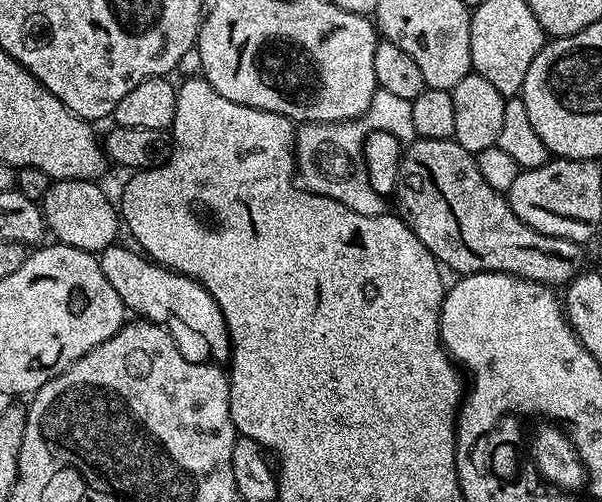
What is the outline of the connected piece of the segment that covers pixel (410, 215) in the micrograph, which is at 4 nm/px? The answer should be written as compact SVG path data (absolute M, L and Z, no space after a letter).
M417 138L408 143L395 173L398 174L397 202L401 205L400 213L438 263L445 268L450 266L454 275L499 272L541 282L545 286L564 288L586 265L585 254L581 251L584 250L582 243L547 236L523 224L523 220L519 220L519 216L515 216L515 212L509 207L508 197L502 191L491 188L487 180L483 180L481 171L477 169L476 157L453 138Z

